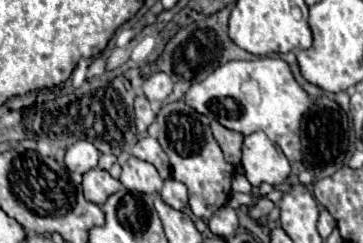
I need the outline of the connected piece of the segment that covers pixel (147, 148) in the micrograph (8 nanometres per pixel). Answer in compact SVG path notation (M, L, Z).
M142 138L136 142L136 146L132 148L132 156L144 160L144 162L150 162L156 166L158 174L162 178L170 178L170 164L168 164L168 156L164 156L164 150L160 148L158 140L156 138Z

